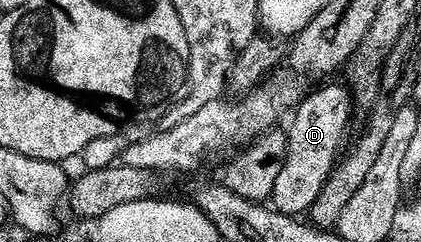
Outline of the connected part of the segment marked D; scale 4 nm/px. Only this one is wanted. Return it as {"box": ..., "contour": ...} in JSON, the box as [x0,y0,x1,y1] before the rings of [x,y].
{"box":[272,83,355,217],"contour":[[[329,83],[318,91],[310,90],[296,104],[297,116],[287,126],[287,157],[283,161],[283,169],[279,169],[279,177],[275,177],[272,210],[294,217],[304,216],[308,212],[338,160],[353,107],[355,100],[350,88],[345,85],[340,87],[337,83]]]}

